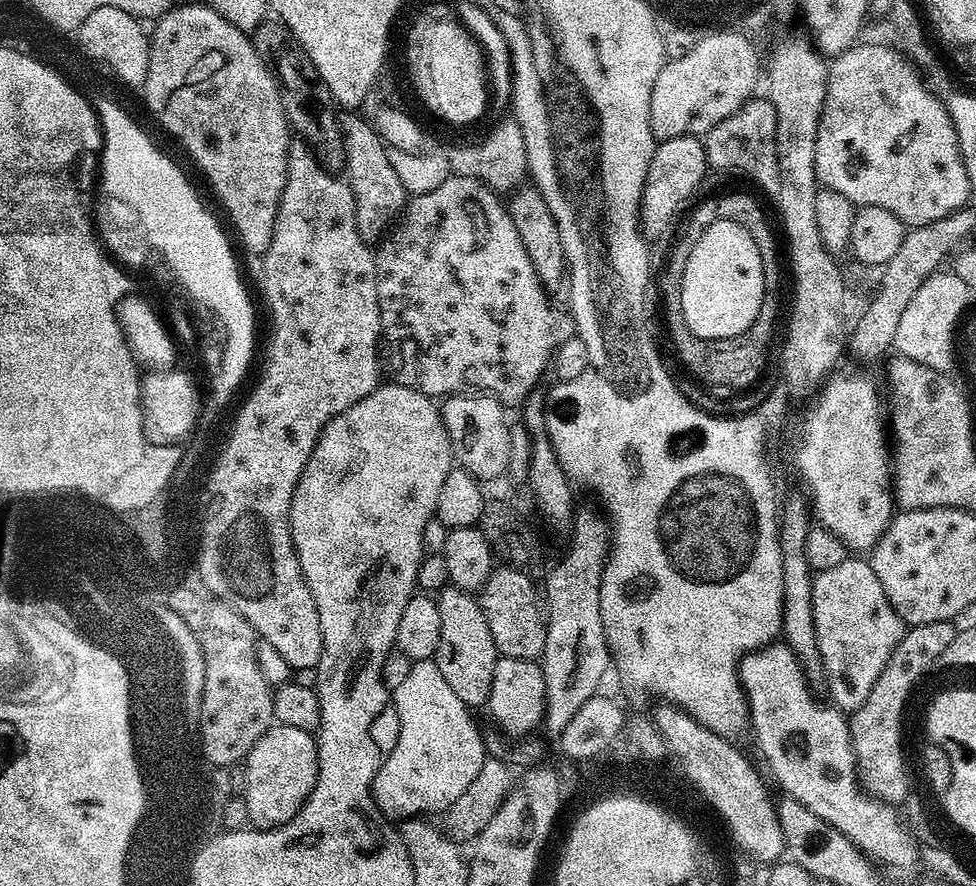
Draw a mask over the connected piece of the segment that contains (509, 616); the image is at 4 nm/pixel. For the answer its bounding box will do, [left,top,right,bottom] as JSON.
[482,566,547,661]

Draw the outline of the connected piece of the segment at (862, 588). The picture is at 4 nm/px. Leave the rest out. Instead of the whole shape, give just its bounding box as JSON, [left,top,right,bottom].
[812,558,906,714]

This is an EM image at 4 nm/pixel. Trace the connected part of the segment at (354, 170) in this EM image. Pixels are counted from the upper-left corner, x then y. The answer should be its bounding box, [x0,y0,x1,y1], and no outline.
[344,118,408,246]

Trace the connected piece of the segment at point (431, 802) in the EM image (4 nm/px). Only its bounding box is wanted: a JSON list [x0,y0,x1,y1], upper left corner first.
[372,659,486,822]

